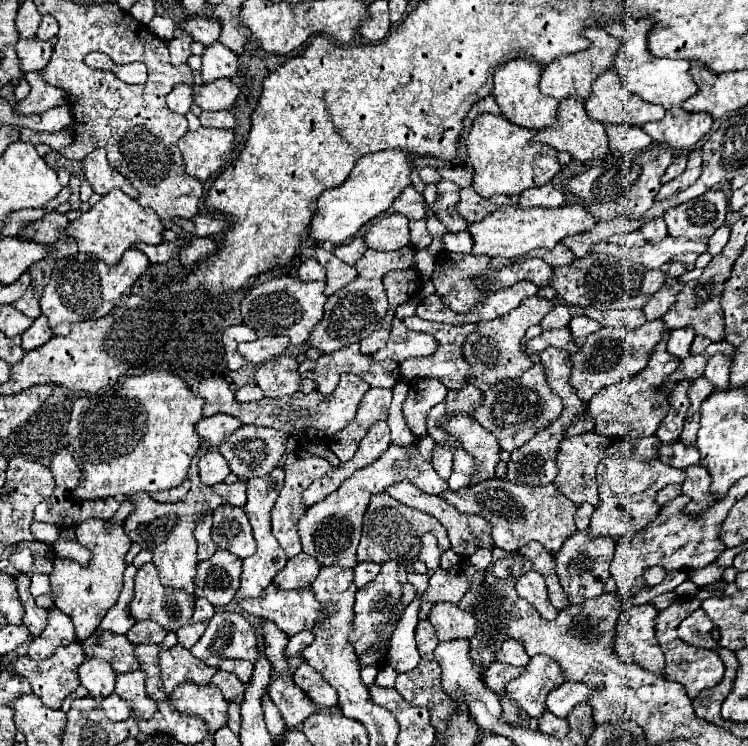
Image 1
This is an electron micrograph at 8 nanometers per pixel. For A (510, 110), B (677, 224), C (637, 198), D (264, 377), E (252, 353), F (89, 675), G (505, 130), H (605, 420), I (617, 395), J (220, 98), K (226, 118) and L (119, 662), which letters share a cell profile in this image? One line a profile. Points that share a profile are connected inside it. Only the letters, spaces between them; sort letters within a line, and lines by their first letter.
A
B
C
D
E
F
G
H I
J
K
L

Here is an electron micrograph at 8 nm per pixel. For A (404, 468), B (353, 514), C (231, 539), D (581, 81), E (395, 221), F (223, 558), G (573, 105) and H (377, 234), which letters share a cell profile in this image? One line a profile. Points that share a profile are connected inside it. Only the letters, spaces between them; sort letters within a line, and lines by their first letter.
A B
C
D
E H
F
G

